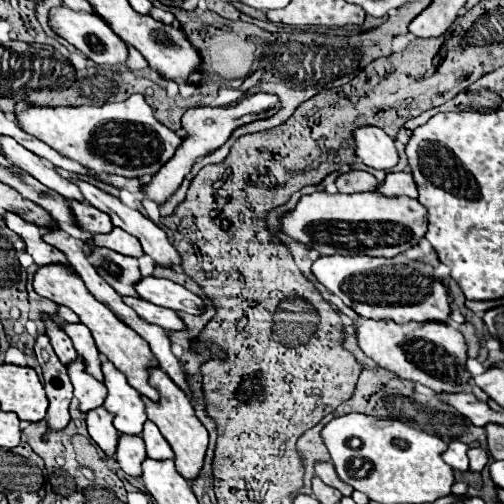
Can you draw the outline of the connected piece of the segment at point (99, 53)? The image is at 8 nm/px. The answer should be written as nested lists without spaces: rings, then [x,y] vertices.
[[[61,6],[61,8],[53,8],[49,12],[49,24],[61,38],[65,38],[69,44],[73,44],[79,52],[83,52],[95,64],[111,64],[111,66],[115,66],[115,64],[125,64],[127,62],[129,46],[97,14],[73,12],[73,10]]]

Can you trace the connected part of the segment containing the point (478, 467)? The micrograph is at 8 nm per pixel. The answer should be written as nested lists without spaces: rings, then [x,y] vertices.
[[[471,448],[467,452],[467,456],[469,456],[469,470],[473,470],[473,472],[481,472],[489,460],[489,456],[483,448]]]

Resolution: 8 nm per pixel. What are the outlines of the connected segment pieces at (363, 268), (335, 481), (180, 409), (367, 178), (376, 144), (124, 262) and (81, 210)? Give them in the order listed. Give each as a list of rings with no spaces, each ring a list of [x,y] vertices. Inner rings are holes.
[[[319,256],[311,272],[315,278],[349,308],[365,318],[393,318],[403,324],[409,320],[417,322],[447,322],[449,320],[449,292],[435,280],[433,268],[405,256],[395,258],[371,258],[371,256]]]
[[[315,462],[315,474],[317,474],[325,484],[329,484],[329,486],[333,486],[333,488],[339,488],[341,492],[347,492],[347,494],[343,494],[343,496],[351,496],[351,490],[353,490],[353,488],[349,488],[347,484],[343,484],[343,482],[339,480],[339,476],[337,476],[337,472],[335,472],[335,468],[333,468],[331,462]]]
[[[151,366],[149,368],[149,384],[159,392],[159,400],[153,402],[147,396],[141,396],[145,406],[147,406],[147,416],[149,416],[149,420],[153,420],[157,424],[157,428],[161,430],[165,440],[171,444],[171,448],[175,452],[177,472],[183,478],[193,480],[193,478],[197,478],[197,474],[199,474],[199,470],[203,466],[203,456],[205,456],[205,450],[207,450],[207,444],[209,444],[207,430],[195,418],[193,406],[191,406],[189,398],[185,396],[185,392],[181,388],[177,388],[177,384],[159,366]]]
[[[349,170],[349,172],[343,172],[339,174],[337,178],[337,188],[339,192],[367,192],[367,190],[375,190],[377,188],[377,178],[369,172],[363,172],[363,170]]]
[[[359,126],[353,130],[355,140],[355,154],[361,158],[363,164],[377,170],[391,170],[399,156],[395,150],[395,142],[377,126]]]
[[[93,236],[87,238],[87,244],[91,244],[89,260],[101,274],[101,278],[111,284],[121,296],[137,296],[137,292],[133,290],[133,284],[141,278],[137,258],[121,256],[119,252],[113,252],[109,248],[95,246]]]
[[[71,200],[69,206],[73,206],[73,212],[79,220],[79,228],[87,230],[89,234],[99,234],[99,232],[111,232],[113,224],[109,220],[109,216],[105,212],[101,212],[99,208],[95,208],[89,202],[79,202],[79,200]]]

